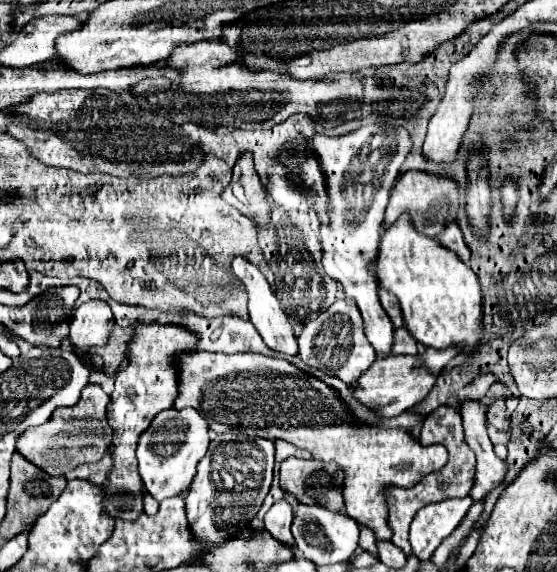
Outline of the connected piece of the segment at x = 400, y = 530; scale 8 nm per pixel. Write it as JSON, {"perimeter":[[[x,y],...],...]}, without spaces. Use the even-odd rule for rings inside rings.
{"perimeter":[[[392,488],[390,496],[388,496],[388,526],[394,532],[392,544],[396,544],[404,554],[410,554],[408,526],[418,508],[422,508],[422,506],[408,504],[408,490]]]}

